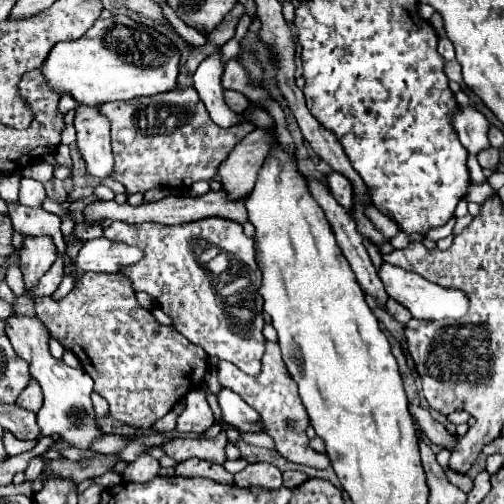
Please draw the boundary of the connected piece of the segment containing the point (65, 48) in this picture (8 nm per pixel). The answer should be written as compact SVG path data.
M114 15L110 19L96 19L80 39L56 43L42 63L42 75L50 91L70 95L78 105L102 105L108 101L130 101L134 97L174 89L178 77L178 57L180 53L174 43L160 31L136 23L128 15Z

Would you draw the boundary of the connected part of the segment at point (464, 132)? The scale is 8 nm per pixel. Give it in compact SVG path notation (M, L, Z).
M462 109L454 115L454 129L464 143L464 147L470 151L470 155L478 155L484 149L490 149L488 141L488 119L476 111L476 109Z

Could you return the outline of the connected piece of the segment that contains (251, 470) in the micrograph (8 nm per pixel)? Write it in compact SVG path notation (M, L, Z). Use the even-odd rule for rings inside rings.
M250 463L244 471L234 475L234 483L238 487L260 485L264 489L276 489L282 485L282 473L272 463Z

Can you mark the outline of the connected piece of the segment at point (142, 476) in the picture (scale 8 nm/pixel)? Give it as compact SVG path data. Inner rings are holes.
M140 455L136 461L132 461L128 465L128 469L124 471L124 481L132 481L132 483L146 483L152 481L154 477L158 477L160 473L160 463L158 459L150 457L150 455Z

